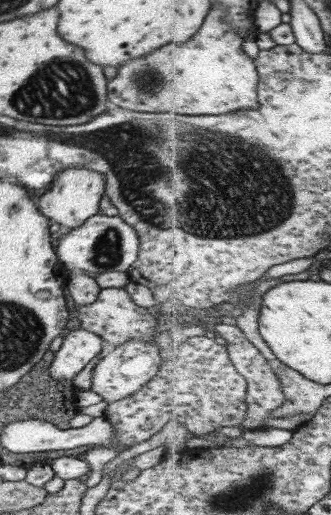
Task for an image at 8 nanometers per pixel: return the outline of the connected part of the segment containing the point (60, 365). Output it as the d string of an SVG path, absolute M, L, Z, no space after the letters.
M81 328L73 329L62 338L62 343L53 353L48 374L53 381L71 380L87 366L101 350L101 338Z

